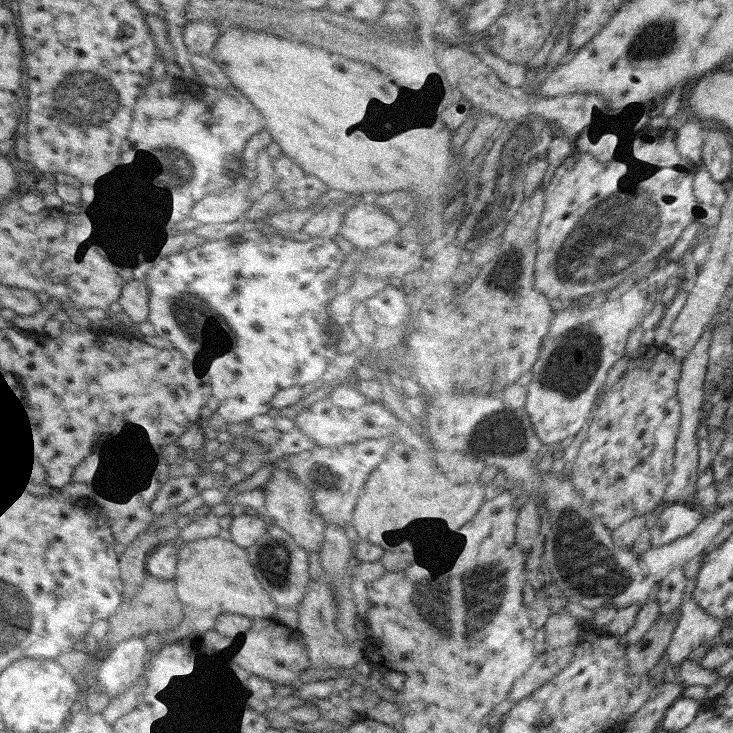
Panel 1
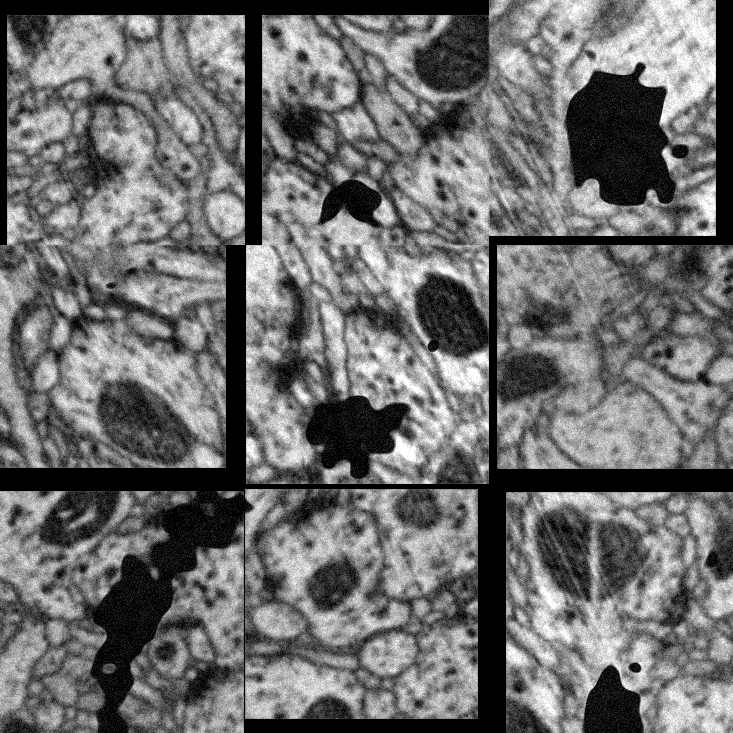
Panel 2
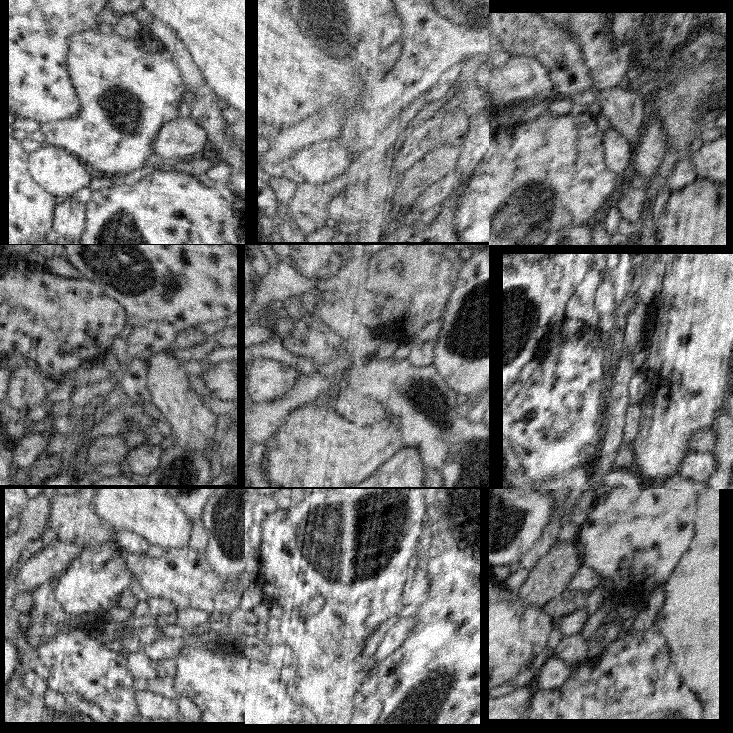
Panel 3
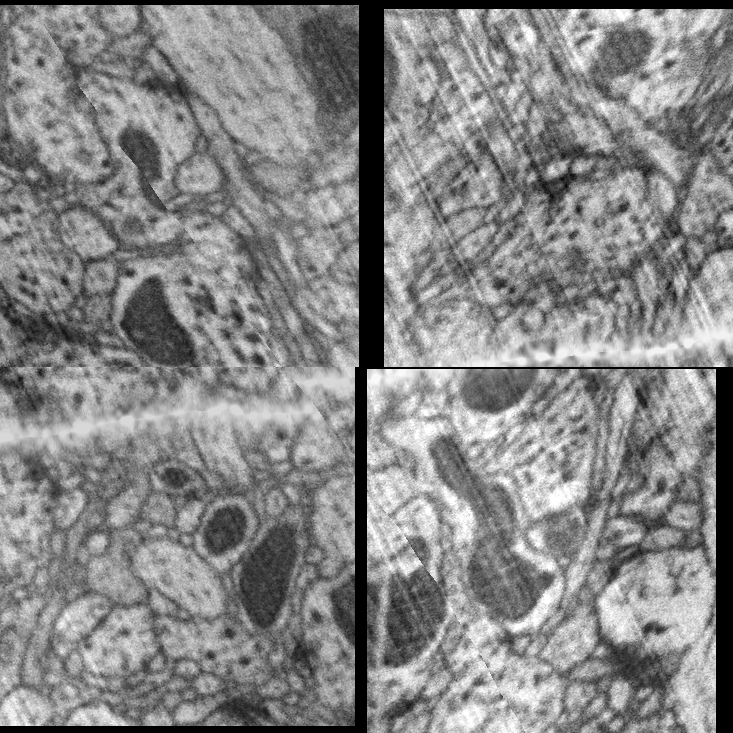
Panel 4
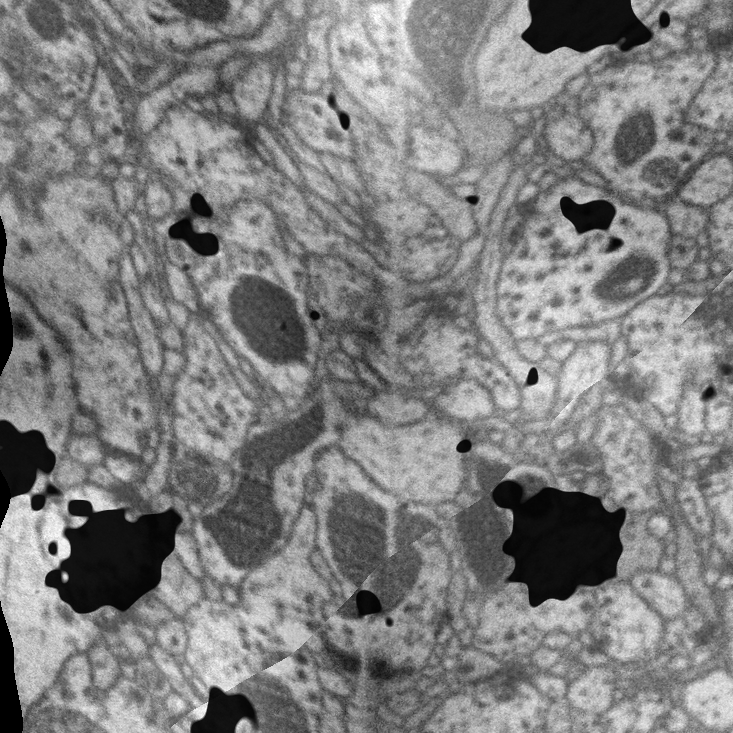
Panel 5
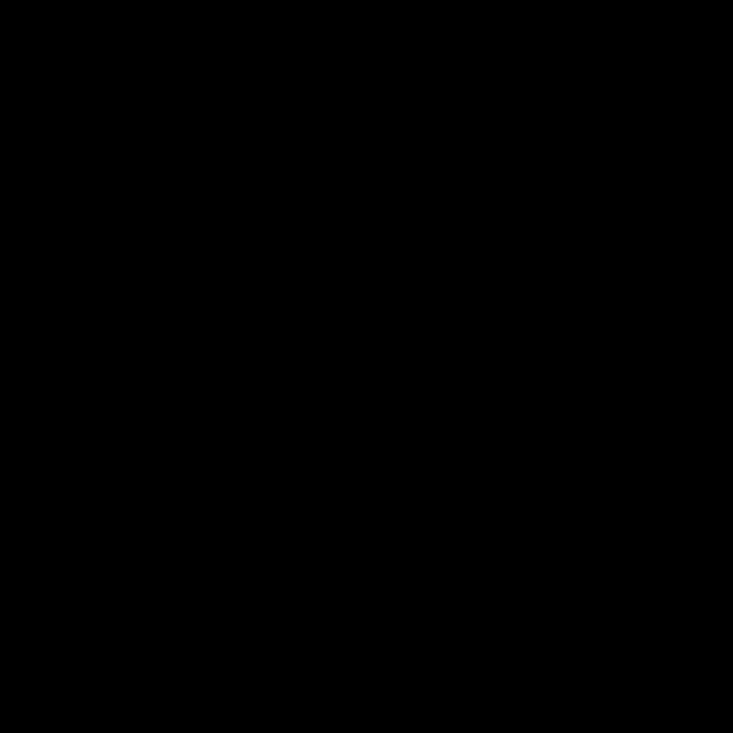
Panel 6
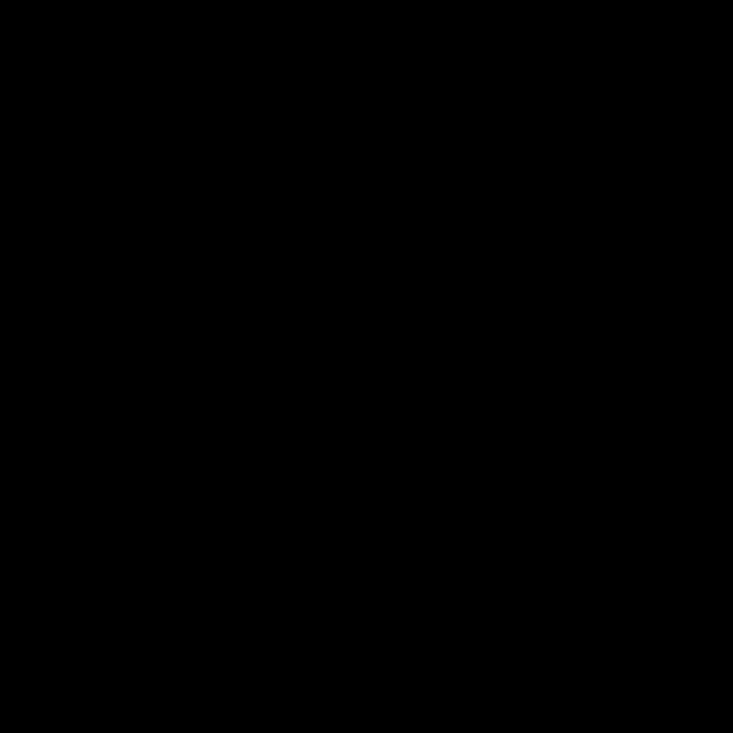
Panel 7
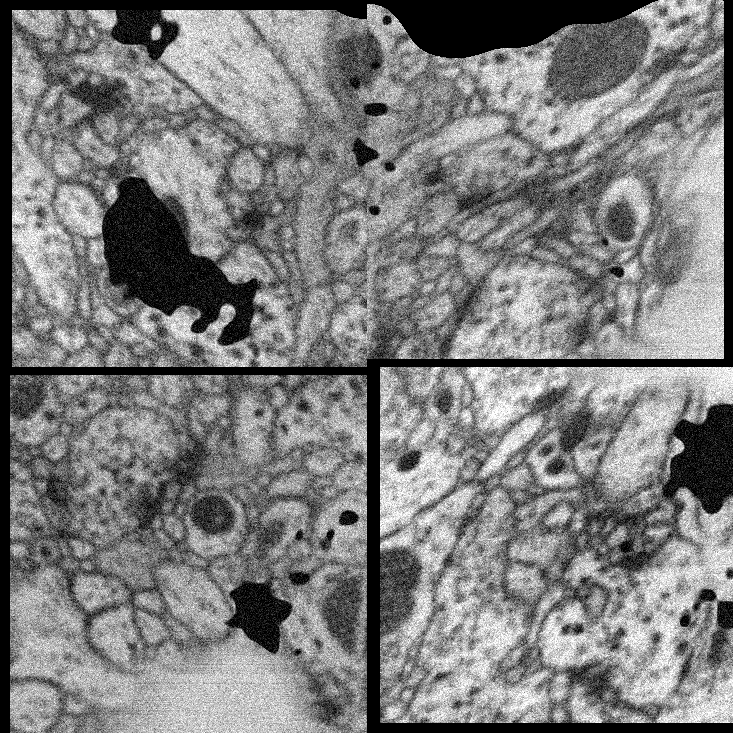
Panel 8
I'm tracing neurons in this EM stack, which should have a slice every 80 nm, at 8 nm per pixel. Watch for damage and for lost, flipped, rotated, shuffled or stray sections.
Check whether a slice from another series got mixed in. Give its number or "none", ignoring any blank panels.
none

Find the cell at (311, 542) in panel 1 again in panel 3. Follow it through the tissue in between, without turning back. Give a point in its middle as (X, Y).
(194, 426)

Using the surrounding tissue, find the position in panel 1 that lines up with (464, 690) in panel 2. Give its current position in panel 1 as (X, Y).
(51, 282)

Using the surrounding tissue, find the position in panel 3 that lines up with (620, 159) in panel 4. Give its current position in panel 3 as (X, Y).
(566, 107)

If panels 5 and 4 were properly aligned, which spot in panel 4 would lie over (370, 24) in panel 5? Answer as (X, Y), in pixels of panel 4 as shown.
(441, 76)

